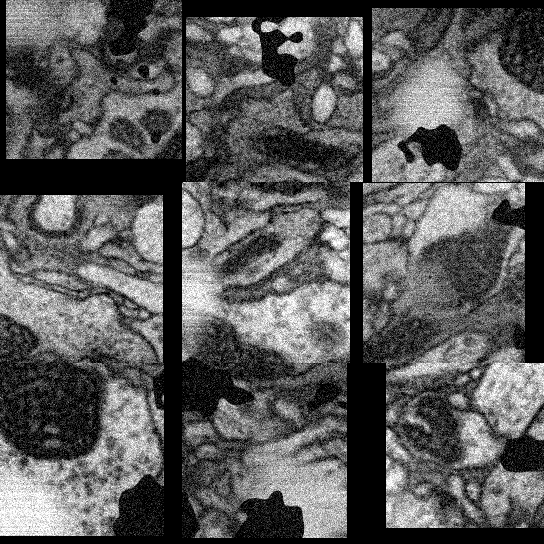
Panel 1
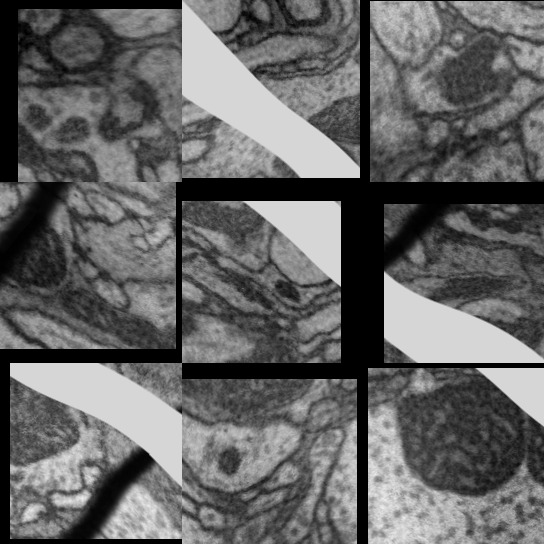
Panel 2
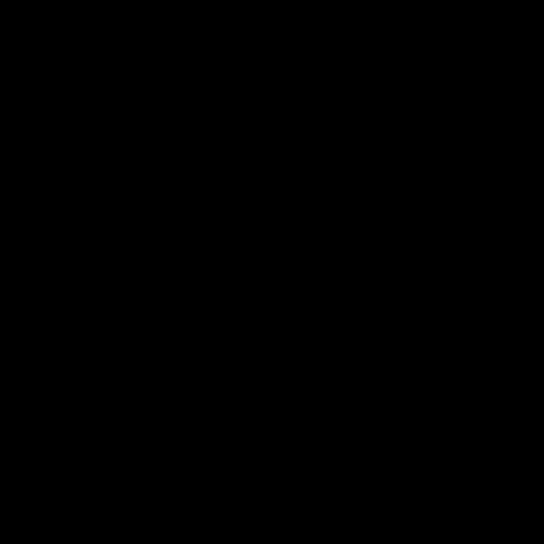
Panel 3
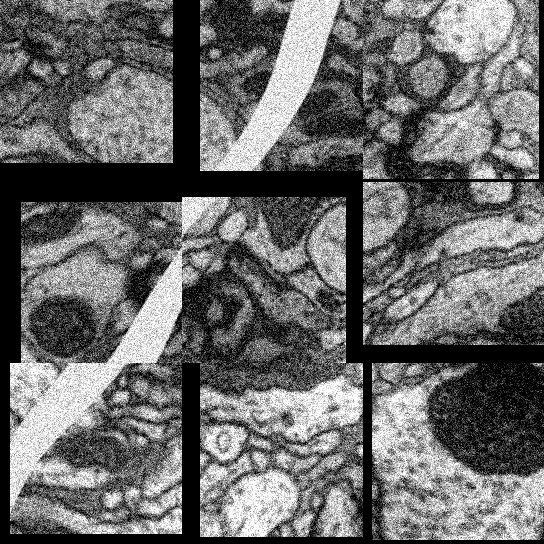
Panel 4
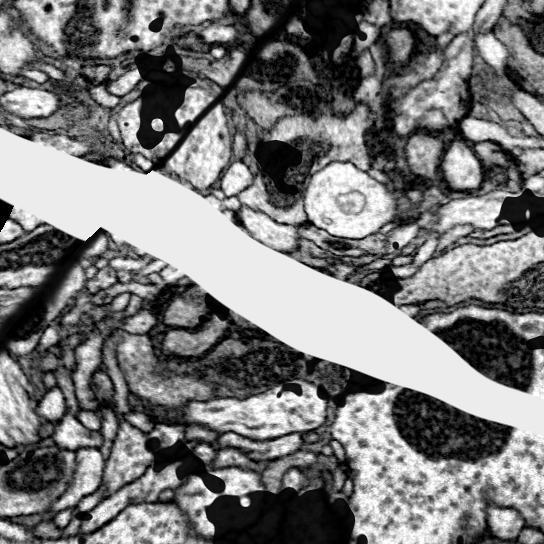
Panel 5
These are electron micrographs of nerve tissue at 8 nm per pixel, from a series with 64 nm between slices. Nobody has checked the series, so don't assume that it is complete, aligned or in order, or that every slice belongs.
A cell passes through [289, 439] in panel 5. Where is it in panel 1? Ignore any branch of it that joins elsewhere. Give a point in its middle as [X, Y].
[193, 434]

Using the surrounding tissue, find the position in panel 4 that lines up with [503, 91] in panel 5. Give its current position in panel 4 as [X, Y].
[531, 116]

